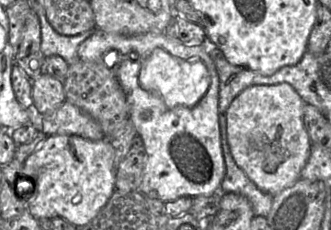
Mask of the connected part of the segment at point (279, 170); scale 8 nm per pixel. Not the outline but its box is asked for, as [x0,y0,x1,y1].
[226,83,311,196]

